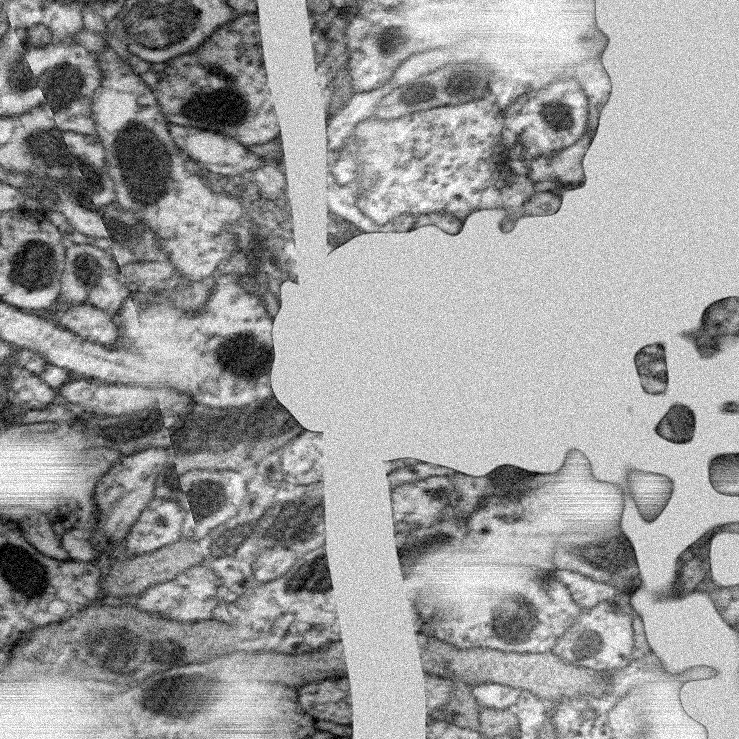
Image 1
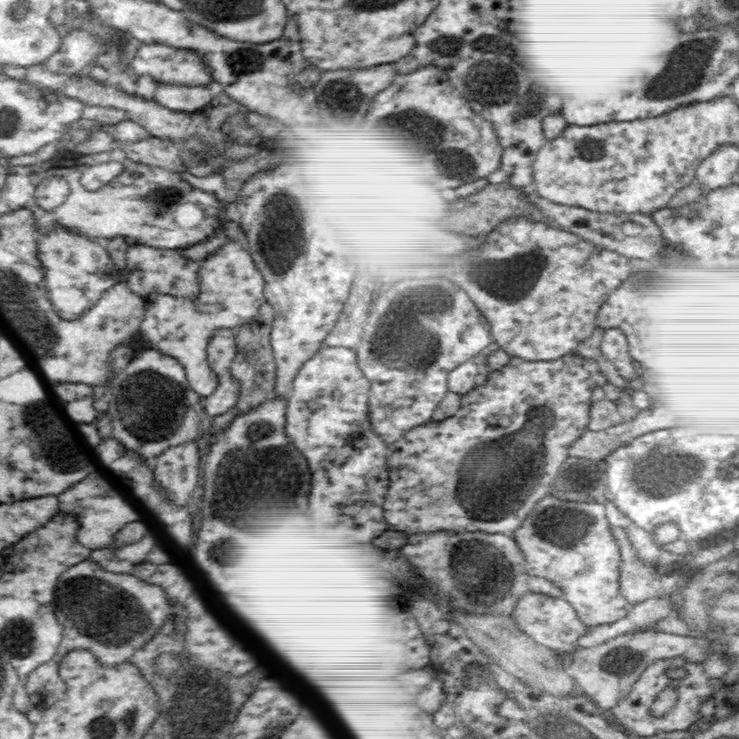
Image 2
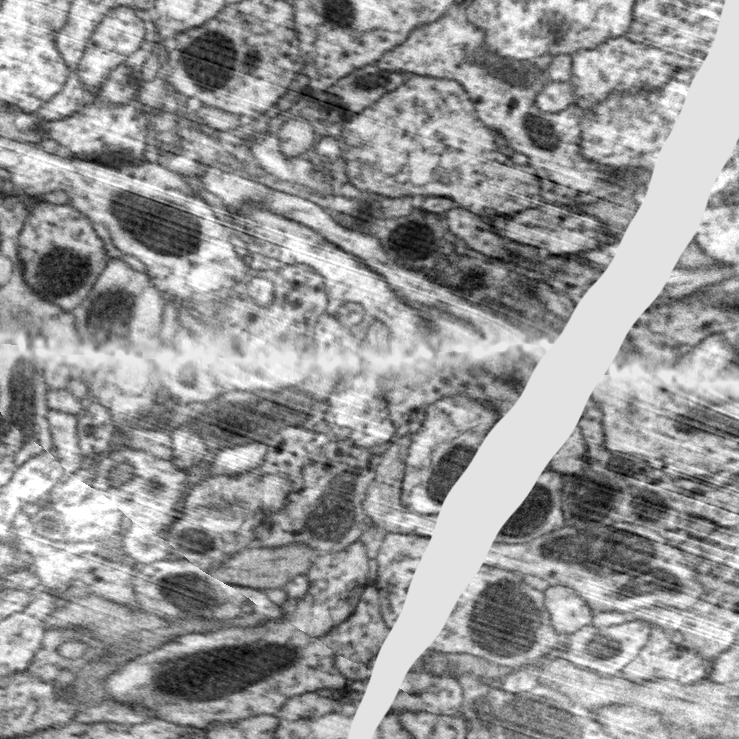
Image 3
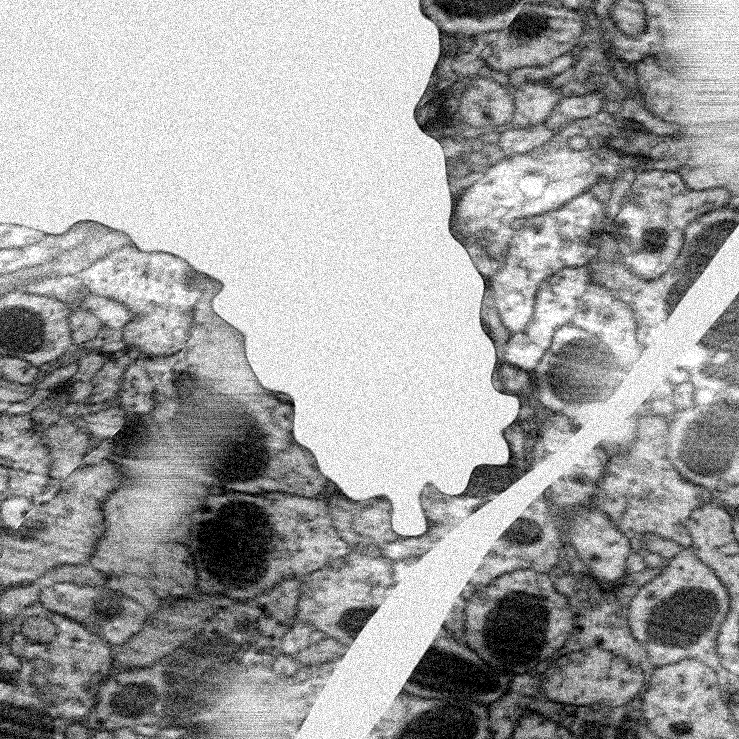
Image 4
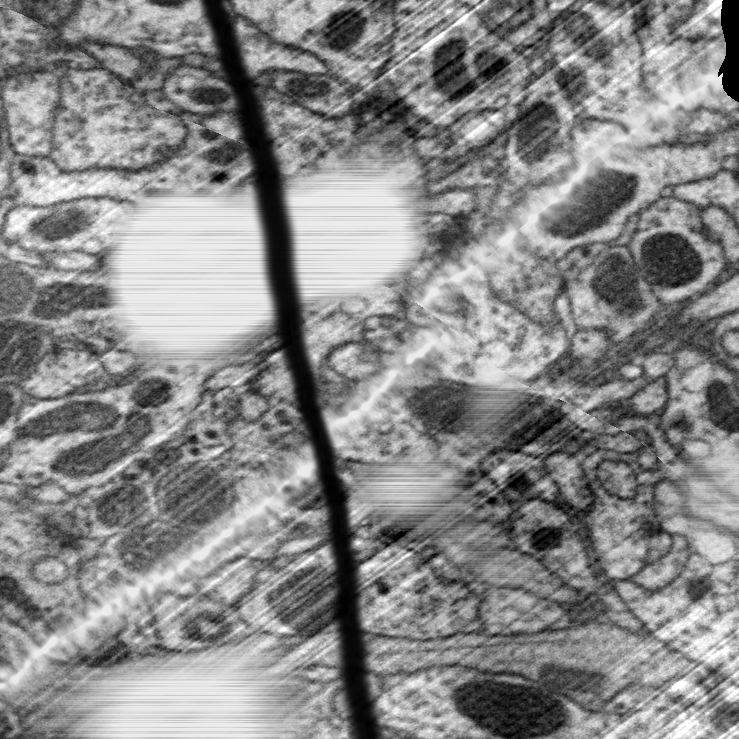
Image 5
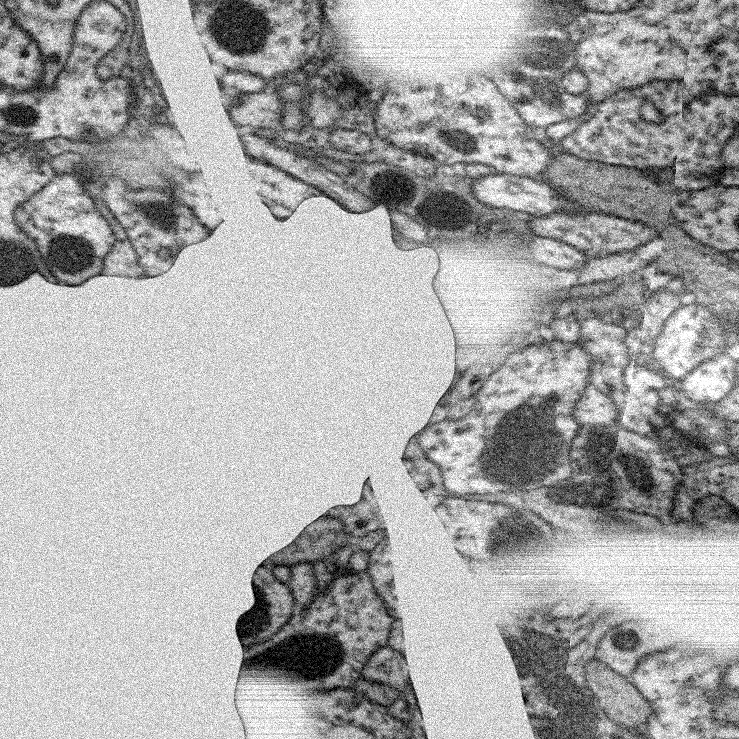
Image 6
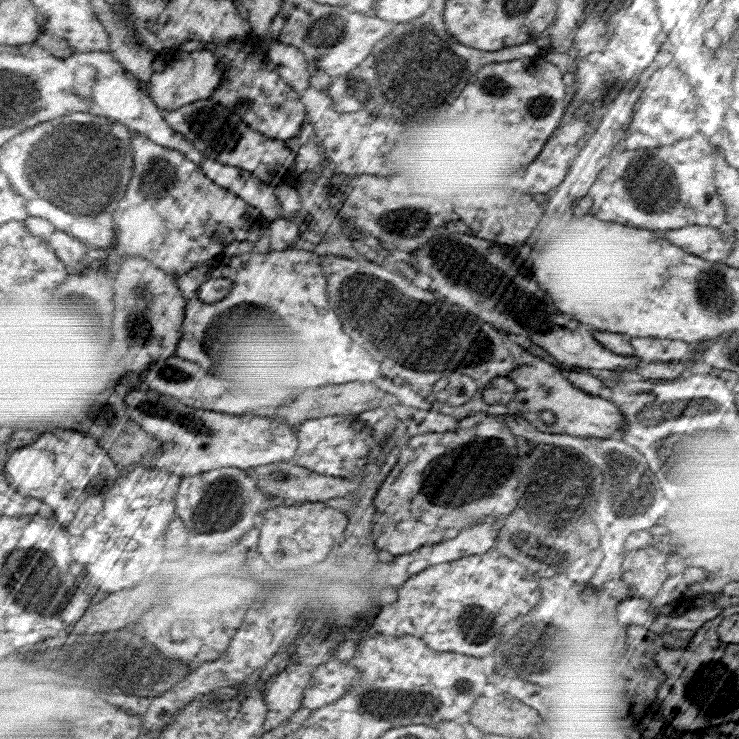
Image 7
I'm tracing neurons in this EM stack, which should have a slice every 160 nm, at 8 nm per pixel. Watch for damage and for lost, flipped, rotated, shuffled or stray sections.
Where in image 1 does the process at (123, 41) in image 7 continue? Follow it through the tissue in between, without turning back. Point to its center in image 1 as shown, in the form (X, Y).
(150, 178)

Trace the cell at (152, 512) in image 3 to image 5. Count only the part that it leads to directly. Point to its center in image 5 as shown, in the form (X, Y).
(619, 529)

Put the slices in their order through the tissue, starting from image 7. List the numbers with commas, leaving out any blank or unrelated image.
7, 1, 5, 3, 6, 4, 2

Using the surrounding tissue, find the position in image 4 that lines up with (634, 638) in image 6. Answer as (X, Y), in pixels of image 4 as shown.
(106, 595)

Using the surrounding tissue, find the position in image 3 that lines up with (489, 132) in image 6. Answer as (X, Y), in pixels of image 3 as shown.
(469, 156)

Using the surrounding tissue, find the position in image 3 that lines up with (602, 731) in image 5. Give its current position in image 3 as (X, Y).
(78, 691)

